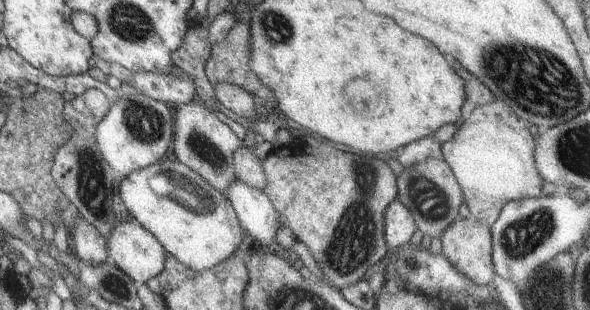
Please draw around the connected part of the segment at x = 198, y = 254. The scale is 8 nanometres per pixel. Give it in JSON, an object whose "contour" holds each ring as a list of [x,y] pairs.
{"contour":[[[164,159],[160,164],[148,165],[143,169],[131,172],[127,177],[119,179],[117,183],[120,198],[128,212],[158,239],[167,254],[171,254],[184,266],[195,271],[205,271],[234,254],[238,248],[246,246],[246,234],[230,199],[210,186],[197,172],[190,170],[188,166],[178,160]]]}

